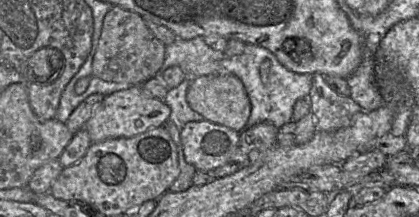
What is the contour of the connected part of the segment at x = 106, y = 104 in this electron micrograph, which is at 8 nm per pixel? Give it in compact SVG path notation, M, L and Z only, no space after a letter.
M133 85L104 96L86 122L84 129L88 132L92 143L107 139L131 138L150 129L164 126L169 120L171 109L163 100L146 95L141 85Z

